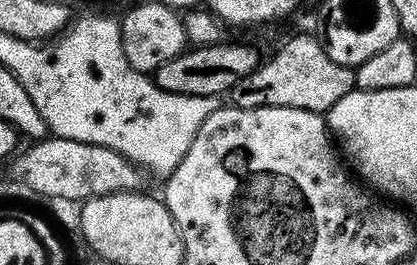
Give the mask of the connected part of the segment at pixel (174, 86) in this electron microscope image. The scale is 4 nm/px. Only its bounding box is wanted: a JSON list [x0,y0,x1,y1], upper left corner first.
[152,44,262,97]

